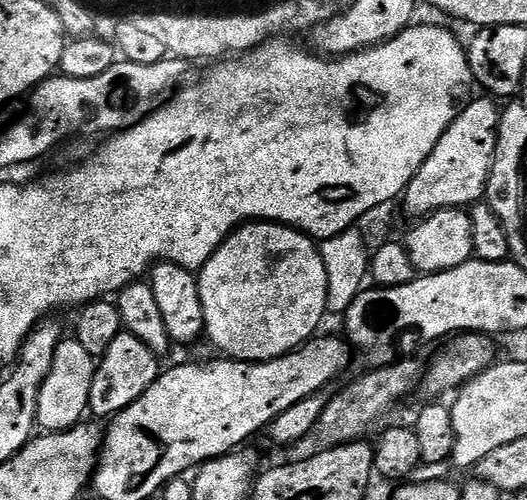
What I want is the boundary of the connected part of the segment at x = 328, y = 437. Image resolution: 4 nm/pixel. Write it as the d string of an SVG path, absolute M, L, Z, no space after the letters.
M402 360L388 365L387 368L371 368L363 371L363 376L359 380L351 382L347 388L342 388L339 392L335 391L330 397L328 406L324 406L324 414L316 422L316 426L311 430L308 437L309 443L314 443L315 449L334 448L338 444L351 444L359 441L364 432L368 431L393 404L398 404L406 396L406 391L414 384L414 379L421 377L424 372L423 365L418 365L414 360Z

